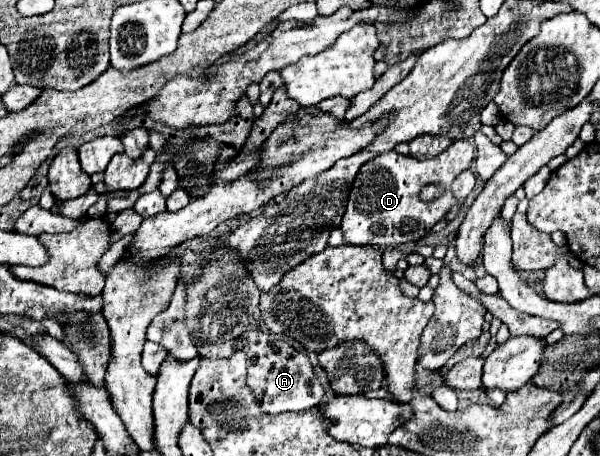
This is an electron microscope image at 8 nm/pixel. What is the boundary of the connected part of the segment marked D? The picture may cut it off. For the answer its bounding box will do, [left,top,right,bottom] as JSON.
[341,139,475,245]

